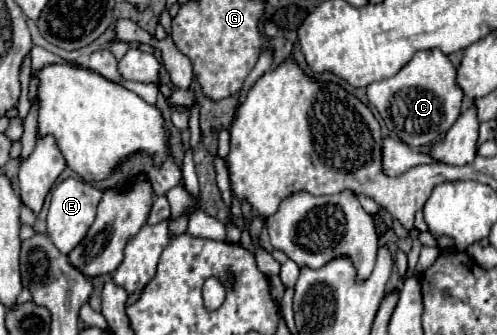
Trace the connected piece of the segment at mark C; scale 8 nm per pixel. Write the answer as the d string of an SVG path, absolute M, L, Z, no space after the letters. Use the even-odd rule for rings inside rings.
M440 49L418 51L394 77L368 85L370 105L378 109L390 133L410 147L442 139L460 115L462 97L460 87L456 87L456 67Z

